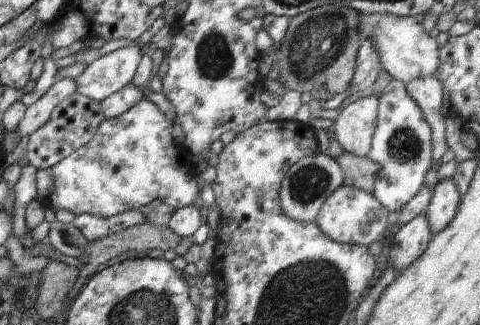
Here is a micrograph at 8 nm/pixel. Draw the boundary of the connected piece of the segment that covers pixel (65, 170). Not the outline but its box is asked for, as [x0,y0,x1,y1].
[35,98,199,218]

